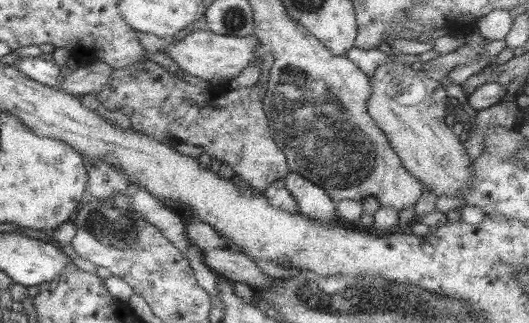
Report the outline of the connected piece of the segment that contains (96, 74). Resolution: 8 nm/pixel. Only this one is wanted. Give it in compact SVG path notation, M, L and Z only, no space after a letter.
M92 61L86 65L82 64L71 74L60 75L60 83L56 86L72 95L96 94L106 83L110 83L113 68L102 61Z

